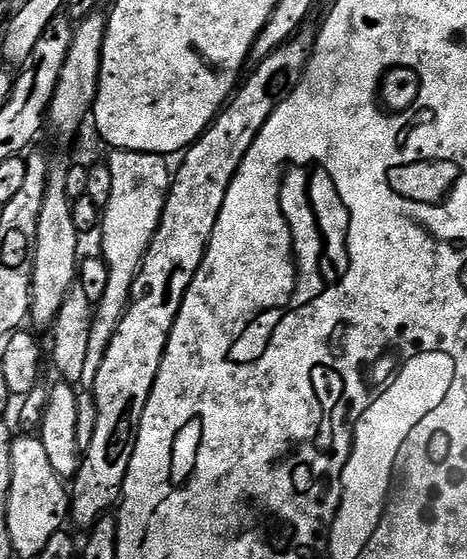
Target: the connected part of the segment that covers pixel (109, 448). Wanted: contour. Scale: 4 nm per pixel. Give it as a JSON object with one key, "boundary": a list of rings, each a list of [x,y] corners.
{"boundary":[[[303,32],[286,42],[281,48],[277,48],[277,52],[261,60],[261,64],[250,71],[252,74],[248,78],[246,75],[245,81],[236,89],[227,105],[219,111],[219,115],[208,126],[207,131],[192,146],[187,147],[182,155],[183,163],[180,164],[179,170],[177,166],[174,171],[171,189],[167,191],[163,218],[145,252],[139,274],[131,285],[131,300],[127,304],[127,311],[123,313],[122,320],[113,332],[113,340],[109,340],[109,348],[105,348],[105,360],[101,360],[101,368],[97,368],[93,387],[97,408],[96,428],[93,431],[92,443],[82,455],[79,470],[75,473],[73,479],[75,490],[73,486],[69,494],[69,514],[73,522],[75,518],[79,526],[84,526],[84,528],[94,526],[110,511],[107,509],[111,505],[114,507],[120,501],[123,481],[129,472],[129,460],[133,460],[133,448],[137,444],[145,404],[153,392],[153,384],[161,368],[161,360],[171,329],[181,312],[185,292],[189,284],[193,284],[193,276],[197,276],[197,268],[201,268],[201,260],[213,236],[217,216],[221,216],[221,204],[225,204],[225,192],[229,192],[229,184],[233,184],[233,176],[237,168],[241,168],[241,160],[245,160],[245,152],[253,148],[253,140],[257,140],[261,128],[265,128],[265,120],[273,116],[276,108],[291,95],[293,88],[297,88],[297,84],[303,79],[307,62],[311,58],[312,45],[312,35]]]}

